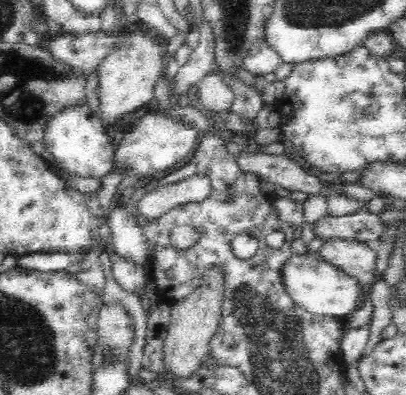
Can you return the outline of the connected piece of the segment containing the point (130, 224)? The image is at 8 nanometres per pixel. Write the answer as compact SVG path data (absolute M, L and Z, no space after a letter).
M116 204L106 219L111 229L110 244L114 255L121 260L133 260L133 264L147 265L148 246L143 230L125 204Z

